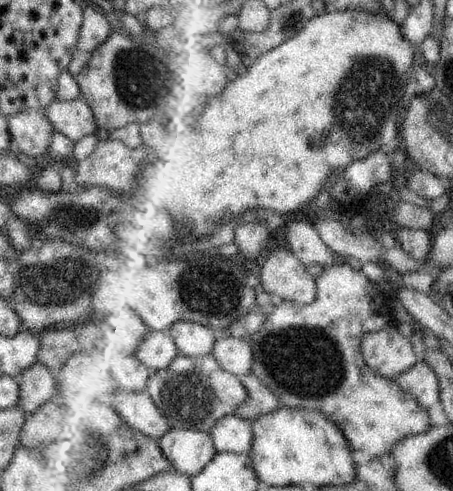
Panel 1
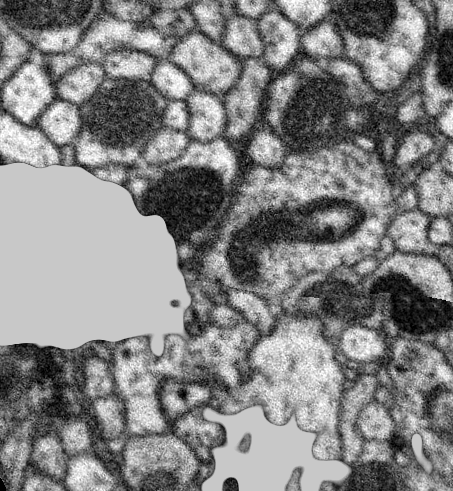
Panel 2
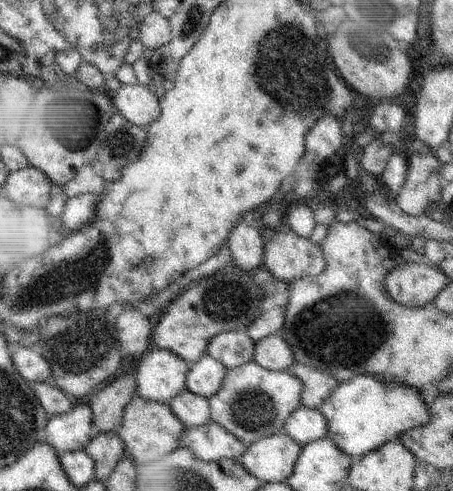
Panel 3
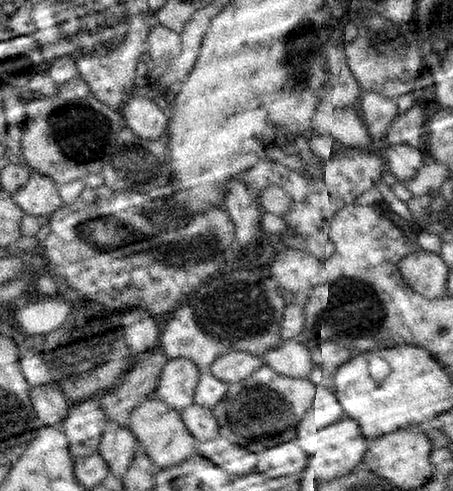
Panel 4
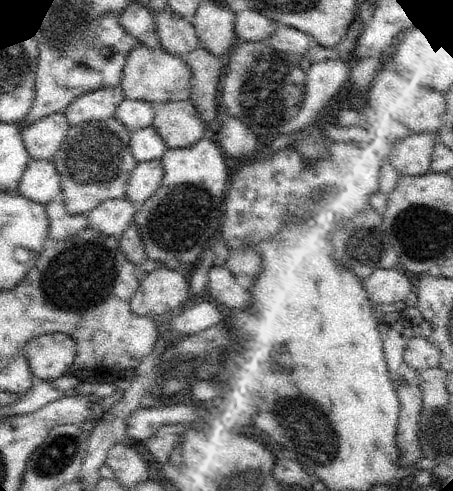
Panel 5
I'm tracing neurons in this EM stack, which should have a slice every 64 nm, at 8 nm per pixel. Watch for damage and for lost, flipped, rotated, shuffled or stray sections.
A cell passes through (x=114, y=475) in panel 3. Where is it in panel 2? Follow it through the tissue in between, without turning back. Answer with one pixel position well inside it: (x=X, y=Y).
(x=205, y=11)

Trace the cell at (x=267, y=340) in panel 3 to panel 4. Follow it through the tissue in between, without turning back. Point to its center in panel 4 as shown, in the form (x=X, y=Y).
(x=293, y=360)

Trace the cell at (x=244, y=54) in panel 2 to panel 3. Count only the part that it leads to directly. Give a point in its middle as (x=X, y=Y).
(x=106, y=448)

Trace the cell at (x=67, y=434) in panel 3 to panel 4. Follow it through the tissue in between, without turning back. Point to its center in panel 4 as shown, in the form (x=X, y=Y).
(x=86, y=421)

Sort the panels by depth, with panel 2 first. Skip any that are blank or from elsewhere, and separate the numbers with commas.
2, 4, 5, 1, 3

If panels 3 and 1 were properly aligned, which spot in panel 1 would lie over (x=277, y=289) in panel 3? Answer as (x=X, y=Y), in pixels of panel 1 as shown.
(x=256, y=299)

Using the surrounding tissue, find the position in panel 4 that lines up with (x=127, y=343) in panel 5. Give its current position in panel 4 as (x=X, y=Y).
(x=359, y=230)

